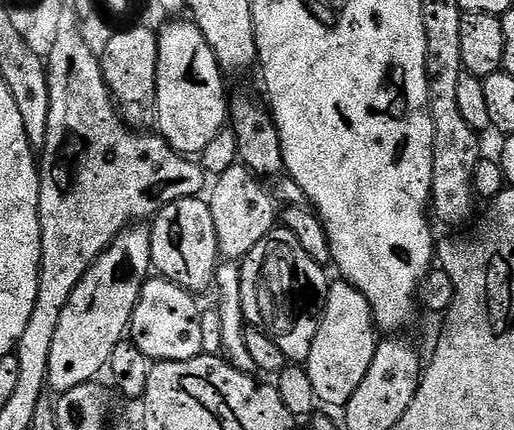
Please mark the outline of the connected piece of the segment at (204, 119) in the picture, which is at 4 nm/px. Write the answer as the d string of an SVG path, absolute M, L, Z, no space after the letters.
M175 18L158 29L157 132L168 146L188 158L198 157L217 138L229 120L229 92L223 89L225 73L193 22Z

